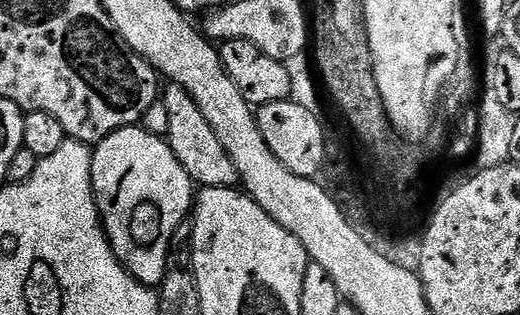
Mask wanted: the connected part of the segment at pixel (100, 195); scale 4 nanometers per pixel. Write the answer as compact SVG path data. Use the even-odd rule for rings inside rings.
M142 126L122 128L94 145L91 154L91 185L95 191L95 204L99 208L101 227L107 232L111 249L134 280L149 288L158 289L163 283L163 276L169 271L167 255L171 252L171 239L175 236L175 228L182 226L183 219L185 224L193 208L193 182L185 166L177 162L164 137L149 134Z

